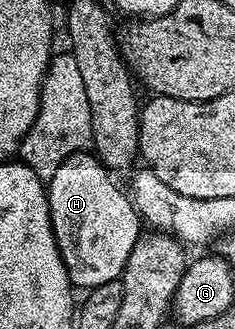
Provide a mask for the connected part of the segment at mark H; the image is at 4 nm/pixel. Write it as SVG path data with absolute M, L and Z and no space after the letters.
M78 151L65 161L61 161L57 173L53 173L53 177L46 180L53 237L57 241L61 261L65 261L65 269L71 278L72 288L90 289L97 285L116 282L129 261L129 253L133 253L133 245L139 240L141 234L139 214L135 212L135 206L131 204L128 192L119 191L111 179L114 179L112 172L108 171L94 154Z

